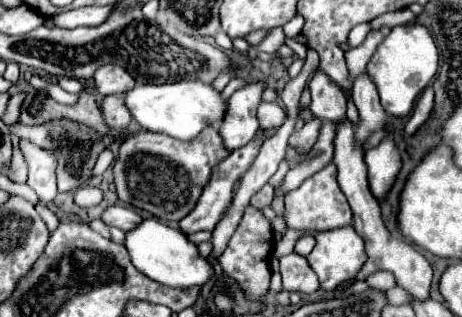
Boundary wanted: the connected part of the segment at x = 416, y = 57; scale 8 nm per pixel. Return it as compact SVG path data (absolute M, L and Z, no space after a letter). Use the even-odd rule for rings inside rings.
M419 22L393 26L389 36L381 42L377 52L373 54L373 60L367 64L367 70L377 84L381 106L393 118L411 114L417 96L431 84L431 80L437 74L437 68L439 68L439 52L435 40L431 32Z

